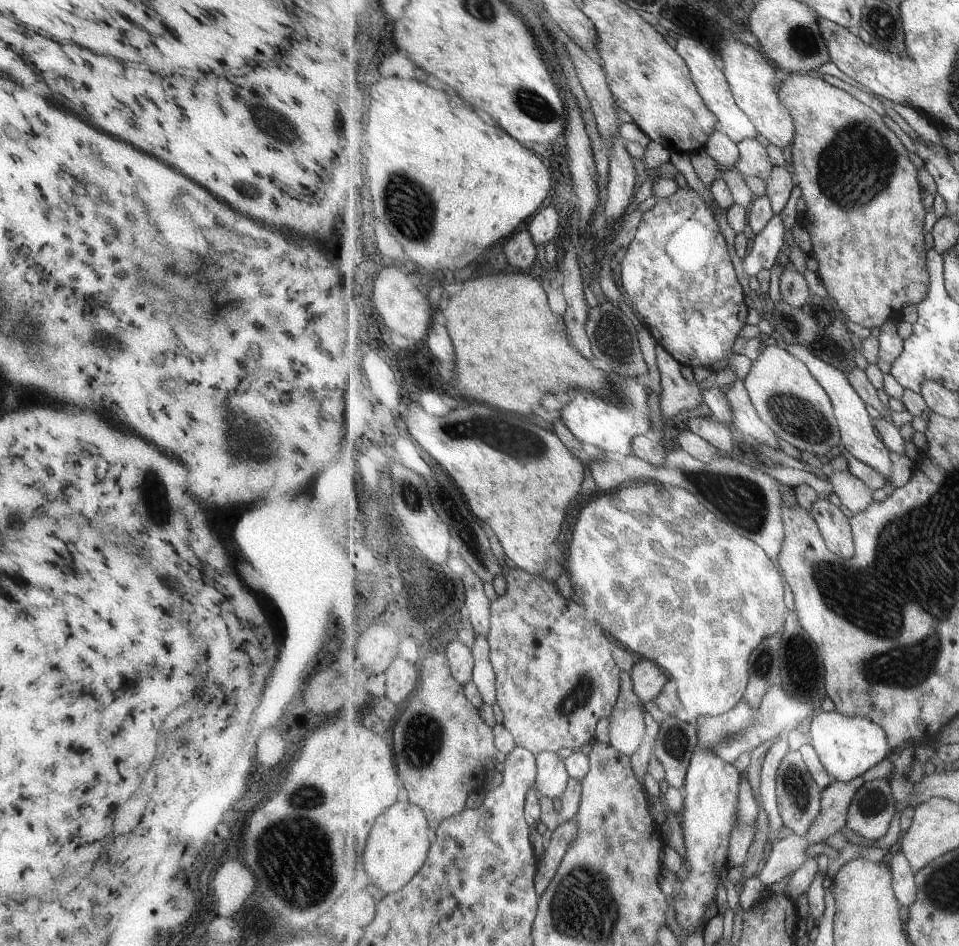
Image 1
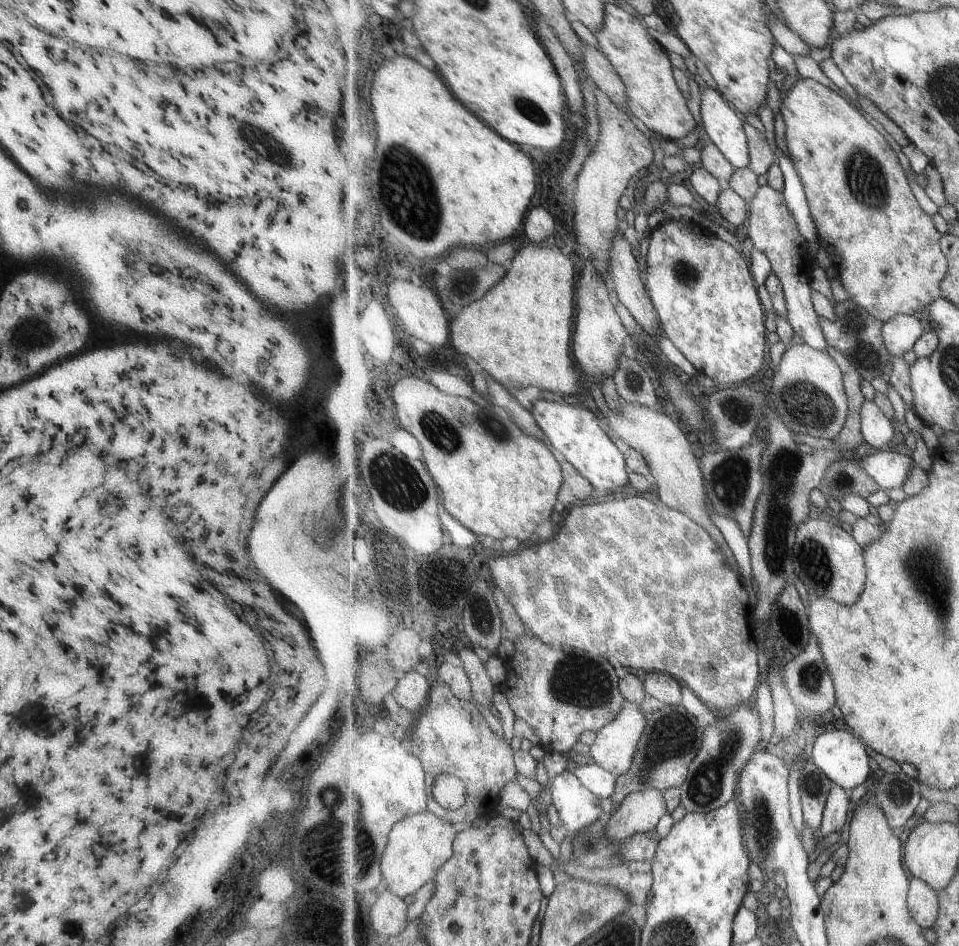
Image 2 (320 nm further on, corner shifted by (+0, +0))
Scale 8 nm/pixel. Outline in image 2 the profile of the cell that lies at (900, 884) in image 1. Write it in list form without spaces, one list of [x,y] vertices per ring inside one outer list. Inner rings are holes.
[[[914,875],[909,886],[909,911],[923,929],[931,929],[940,914],[939,894],[927,882]]]

